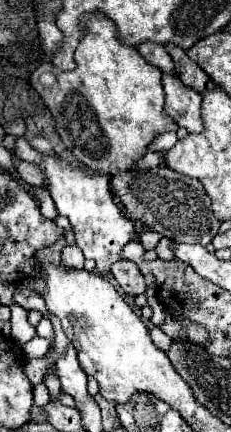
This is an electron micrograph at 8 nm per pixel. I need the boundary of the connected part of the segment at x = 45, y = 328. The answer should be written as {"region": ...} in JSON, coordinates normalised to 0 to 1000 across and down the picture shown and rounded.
{"region":[[[186,731],[177,743],[160,752],[156,773],[177,780],[203,782],[216,789],[221,794],[216,810],[221,810],[234,799],[229,757],[216,741],[199,731]]]}

